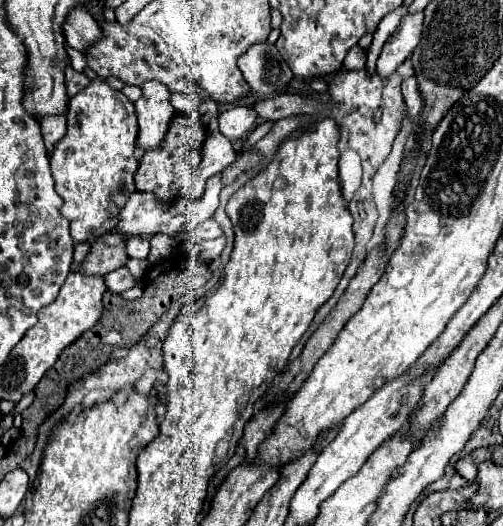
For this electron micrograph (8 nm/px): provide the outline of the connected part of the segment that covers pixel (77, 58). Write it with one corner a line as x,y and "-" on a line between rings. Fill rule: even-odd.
67,45
67,53
69,53
69,57
71,57
71,67
73,67
75,71
83,73
83,71
87,69
87,63
85,63
85,55
83,55
83,53
79,53
79,51
75,51
75,49
71,49
69,45

